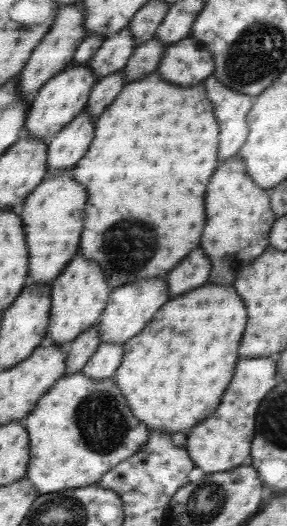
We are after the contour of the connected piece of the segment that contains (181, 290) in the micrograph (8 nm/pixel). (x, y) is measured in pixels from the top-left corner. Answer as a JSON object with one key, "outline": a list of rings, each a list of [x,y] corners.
{"outline":[[[192,250],[186,258],[184,264],[180,262],[176,268],[172,268],[168,272],[168,278],[164,278],[167,282],[167,288],[170,298],[187,294],[189,291],[202,286],[204,282],[208,282],[210,273],[210,262],[204,256],[204,252]]]}

